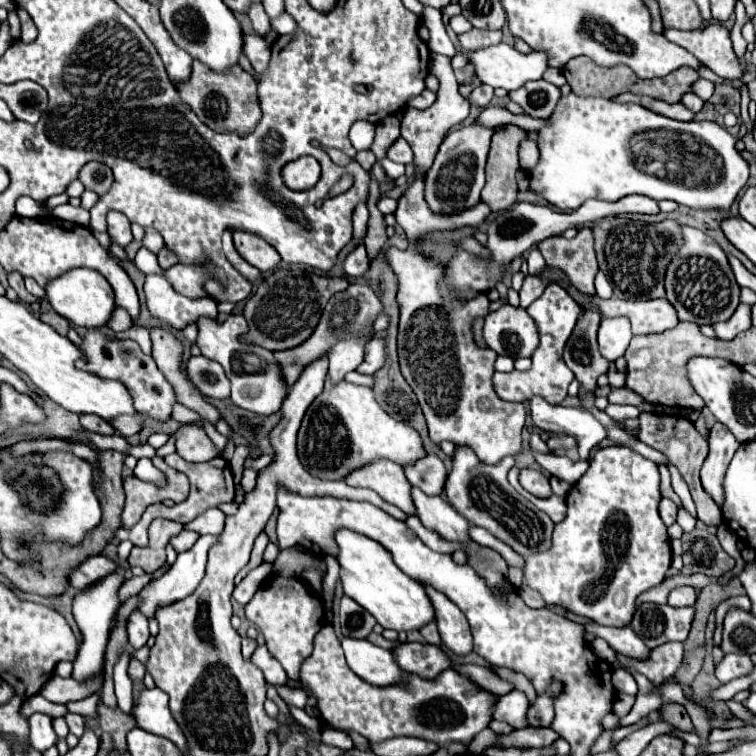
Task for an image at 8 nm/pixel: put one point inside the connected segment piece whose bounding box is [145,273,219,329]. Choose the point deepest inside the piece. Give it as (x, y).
(163, 301)

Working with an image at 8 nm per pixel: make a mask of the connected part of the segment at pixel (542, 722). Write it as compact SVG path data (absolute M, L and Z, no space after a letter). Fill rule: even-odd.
M555 681L549 691L537 695L537 701L527 711L527 725L529 727L549 727L553 721L553 697L559 693L559 683Z

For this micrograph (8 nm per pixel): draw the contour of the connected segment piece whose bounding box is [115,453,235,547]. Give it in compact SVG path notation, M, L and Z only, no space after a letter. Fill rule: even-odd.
M171 453L165 457L165 463L181 473L185 473L191 481L191 493L187 497L187 501L179 503L179 505L173 505L173 507L167 507L163 503L156 503L147 507L147 511L143 513L143 517L139 519L137 525L133 525L131 529L119 529L117 531L117 539L129 539L133 545L137 547L147 547L147 529L151 525L153 519L161 517L161 519L171 519L171 521L179 521L179 523L189 523L193 521L197 515L201 515L203 511L211 509L211 507L217 507L221 503L229 503L233 501L235 497L235 483L233 483L233 475L231 475L231 467L229 463L223 459L223 457L215 457L211 461L205 461L205 463L189 463L185 459L181 459L177 453Z

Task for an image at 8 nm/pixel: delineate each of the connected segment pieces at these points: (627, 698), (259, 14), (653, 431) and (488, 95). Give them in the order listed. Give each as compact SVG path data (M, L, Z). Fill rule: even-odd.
M617 695L615 703L613 703L615 715L617 715L617 717L625 717L625 715L631 711L633 703L635 703L635 697L631 697L631 695Z
M253 3L247 11L251 23L253 23L253 29L259 37L267 37L267 31L271 31L271 25L269 25L269 17L267 13L263 11L263 5L261 3Z
M641 413L639 417L641 421L641 441L657 451L661 451L671 465L675 465L681 473L681 477L685 479L691 497L697 505L697 519L707 523L707 525L721 525L723 517L721 517L721 509L719 505L711 499L711 495L707 495L703 491L703 485L699 481L699 469L707 457L707 441L697 433L695 425L685 419L685 417L673 417L673 415L655 415L655 413Z
M479 85L479 87L475 87L475 89L471 91L471 95L467 97L469 103L477 103L479 107L487 107L491 99L493 99L493 89L487 87L487 85Z

